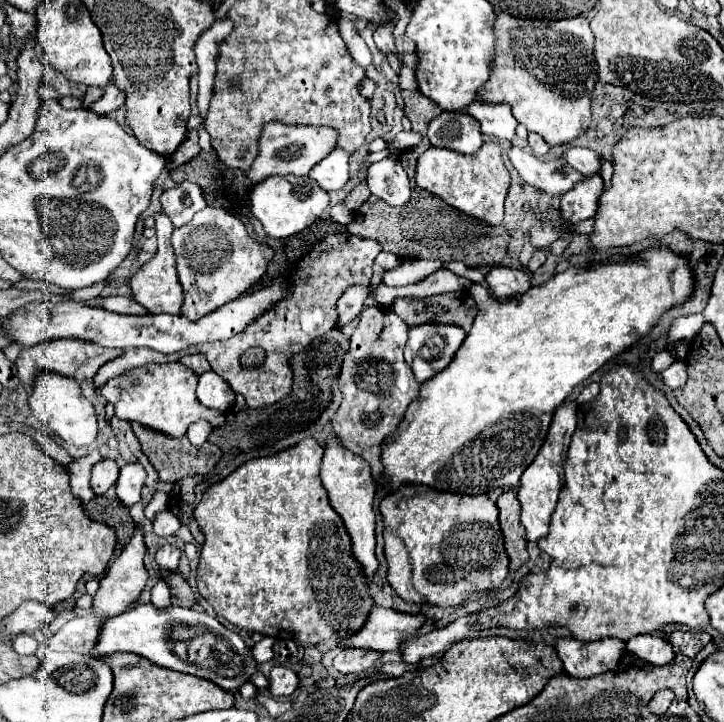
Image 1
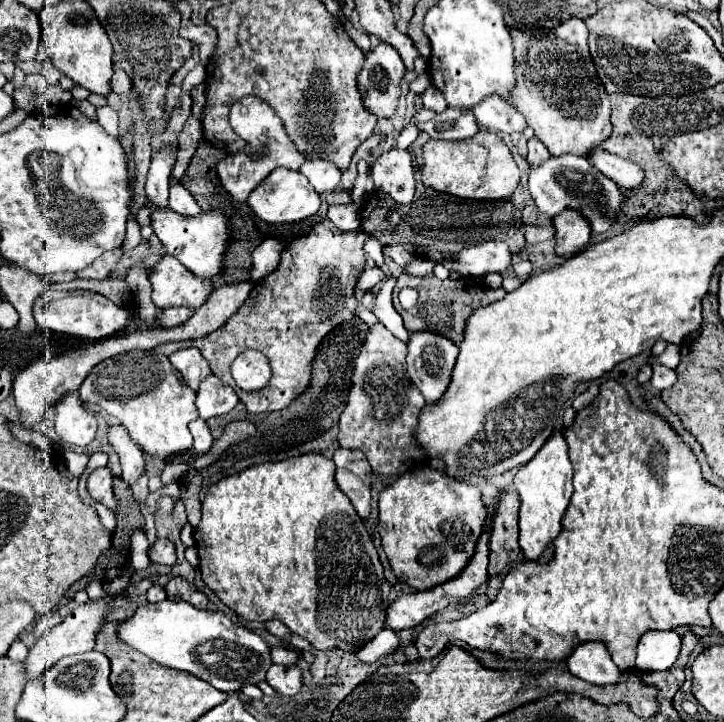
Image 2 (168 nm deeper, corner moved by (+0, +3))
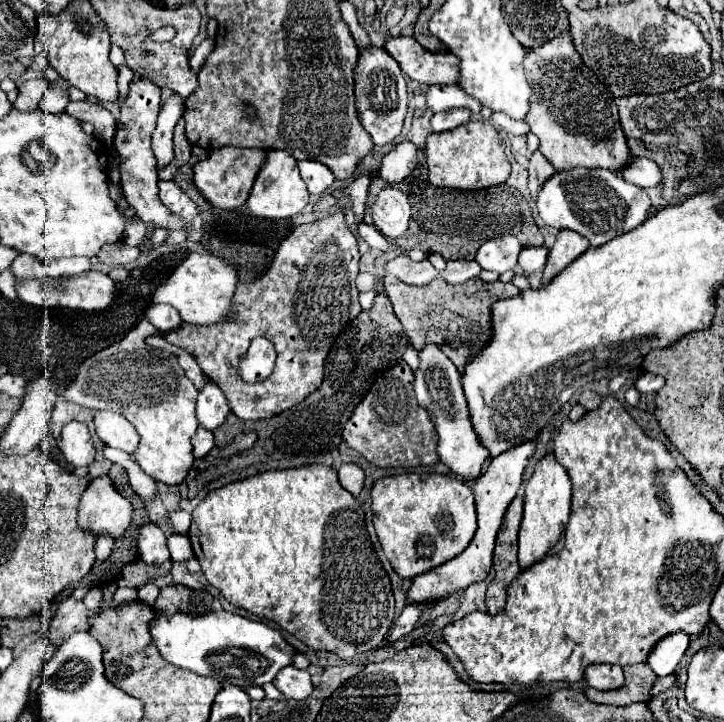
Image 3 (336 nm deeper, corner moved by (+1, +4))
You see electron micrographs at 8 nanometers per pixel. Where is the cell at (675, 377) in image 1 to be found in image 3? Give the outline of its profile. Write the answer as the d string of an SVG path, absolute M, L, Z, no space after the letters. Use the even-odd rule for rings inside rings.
M642 373L642 375L634 381L634 387L636 387L640 393L656 393L662 385L664 385L664 377L654 375L654 373Z

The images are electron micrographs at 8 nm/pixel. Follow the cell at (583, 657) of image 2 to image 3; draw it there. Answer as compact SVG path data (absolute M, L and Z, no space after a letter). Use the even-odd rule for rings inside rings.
M588 665L584 671L584 679L590 687L608 691L608 689L618 689L624 683L624 673L620 665Z

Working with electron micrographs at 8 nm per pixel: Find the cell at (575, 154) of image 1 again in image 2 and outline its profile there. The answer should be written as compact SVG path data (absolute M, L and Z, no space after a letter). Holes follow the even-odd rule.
M593 150L589 160L593 162L593 166L597 166L607 178L611 178L613 182L617 182L621 188L629 190L629 188L637 188L643 184L645 180L645 172L637 162L631 160L623 160L615 154L609 154L607 150Z

